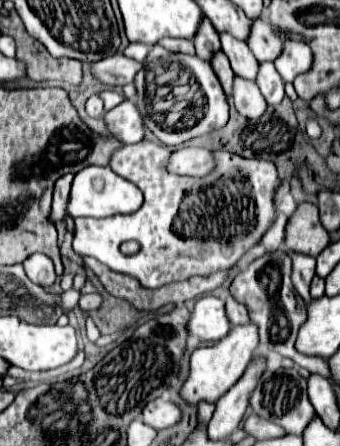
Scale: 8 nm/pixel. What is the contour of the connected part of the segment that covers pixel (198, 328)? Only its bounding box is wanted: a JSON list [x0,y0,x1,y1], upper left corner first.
[188,296,230,342]

